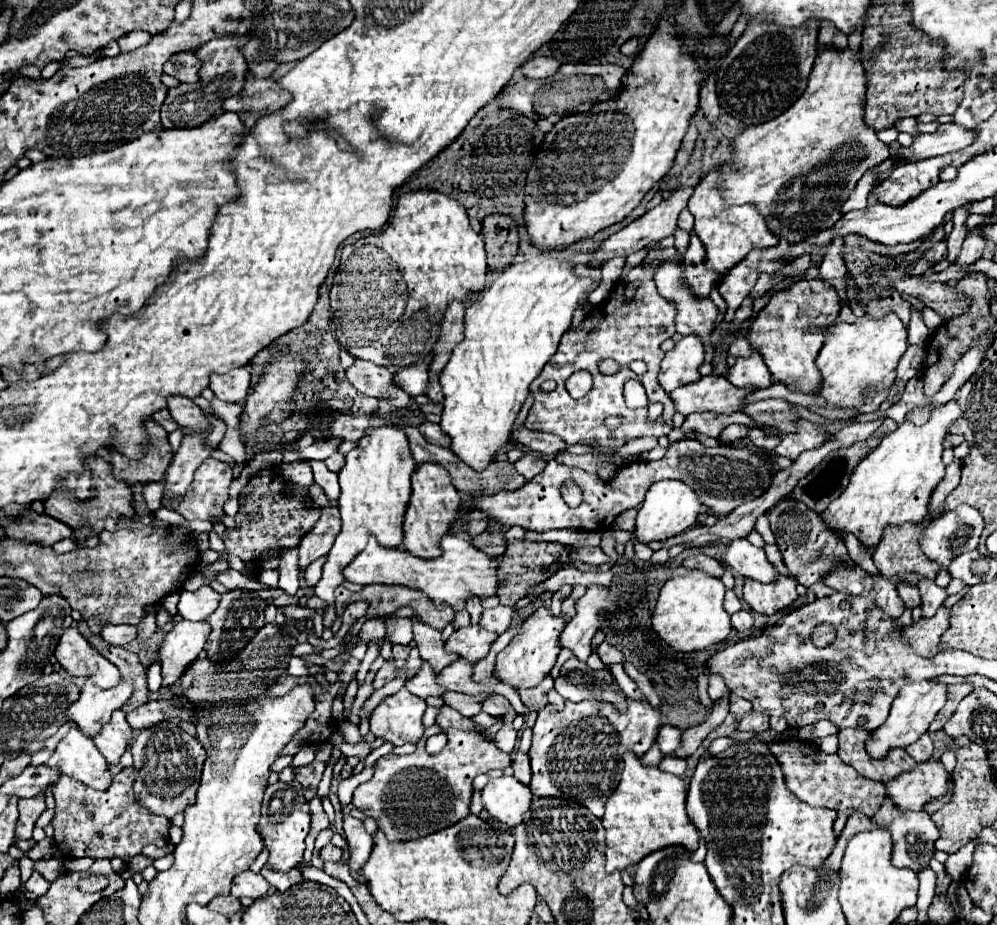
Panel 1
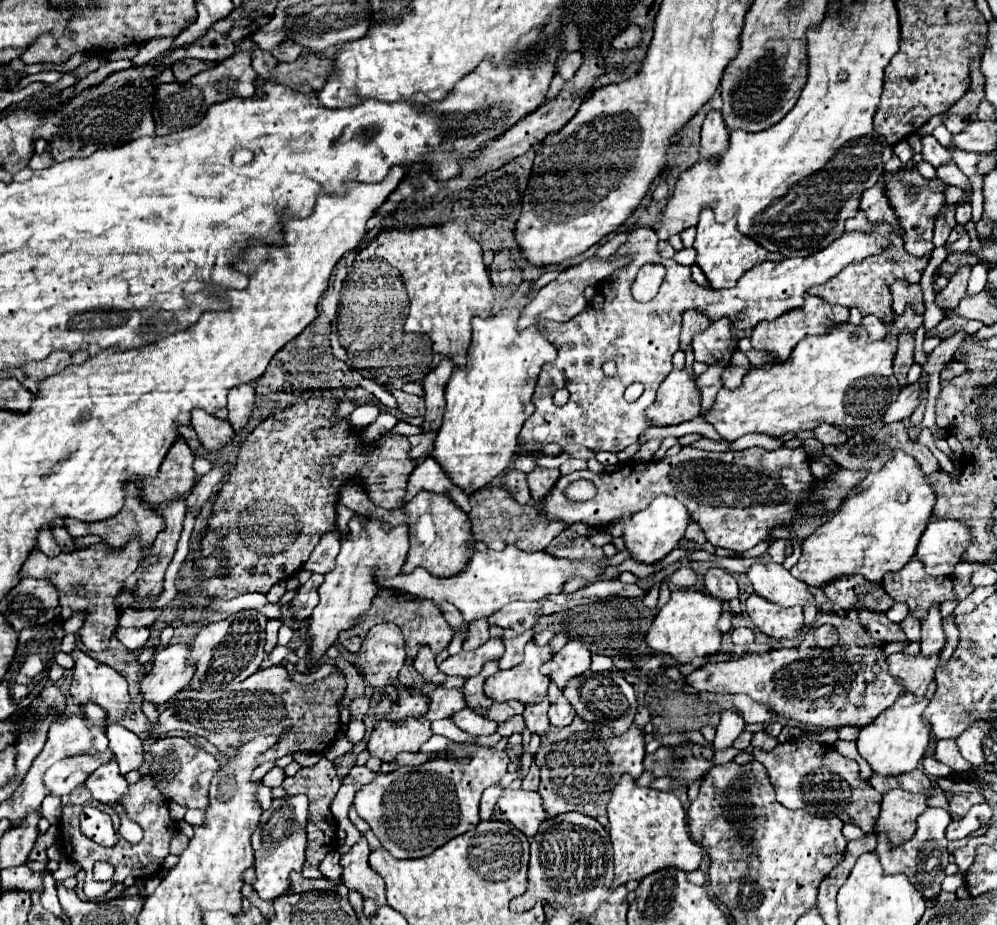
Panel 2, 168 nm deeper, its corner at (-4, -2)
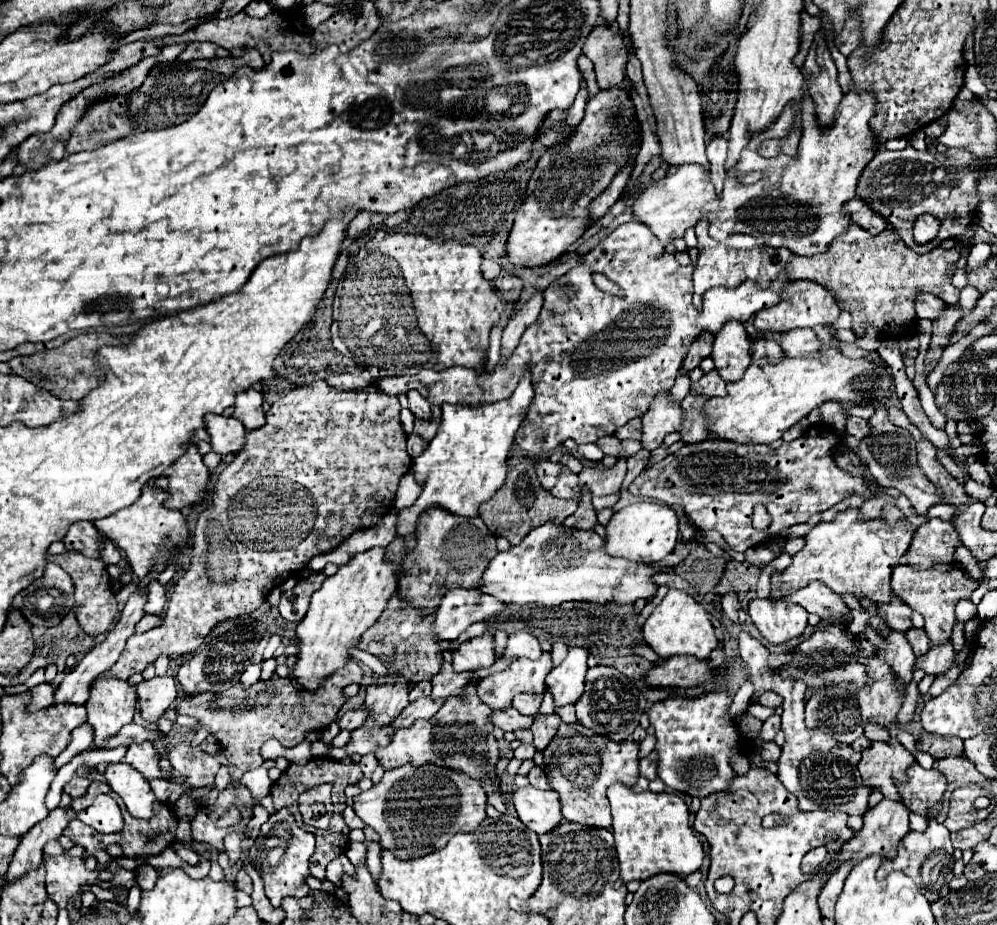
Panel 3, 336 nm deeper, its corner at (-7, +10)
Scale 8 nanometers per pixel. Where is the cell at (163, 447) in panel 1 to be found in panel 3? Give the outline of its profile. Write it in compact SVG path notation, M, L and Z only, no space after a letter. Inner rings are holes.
M189 445L187 451L179 457L177 463L173 463L173 473L169 477L169 493L171 493L171 499L167 501L169 509L183 509L183 507L193 507L197 503L201 503L207 495L207 485L209 485L209 469L205 467L203 459L201 459L201 453L197 449L197 445Z

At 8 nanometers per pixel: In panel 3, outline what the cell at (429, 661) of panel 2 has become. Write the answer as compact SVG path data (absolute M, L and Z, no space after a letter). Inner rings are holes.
M443 663L441 673L433 677L431 681L433 685L431 699L437 701L437 699L447 699L447 697L461 697L467 685L477 685L477 683L479 679L473 677L473 673L455 673L449 663Z

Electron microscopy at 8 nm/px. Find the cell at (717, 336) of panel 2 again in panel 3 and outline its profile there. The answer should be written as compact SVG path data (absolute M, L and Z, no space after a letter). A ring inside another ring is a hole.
M739 321L725 323L723 329L715 335L713 355L711 355L719 375L727 383L739 381L751 363L751 355L753 349L745 327Z

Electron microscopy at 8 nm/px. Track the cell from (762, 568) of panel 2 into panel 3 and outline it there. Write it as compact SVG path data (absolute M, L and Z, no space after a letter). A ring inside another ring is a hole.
M819 581L785 597L785 601L801 605L807 613L819 615L829 625L843 625L849 619L849 607L845 605L843 597L833 593Z

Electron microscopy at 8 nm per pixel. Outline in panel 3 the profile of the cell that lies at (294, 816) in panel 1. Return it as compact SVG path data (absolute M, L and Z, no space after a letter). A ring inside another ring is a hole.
M287 809L277 811L269 817L267 823L263 823L259 837L255 839L251 851L249 851L249 863L257 869L265 883L265 895L267 899L279 907L283 897L305 897L309 895L309 887L305 879L309 877L309 859L315 853L315 837L311 833L305 833L297 827L293 815Z

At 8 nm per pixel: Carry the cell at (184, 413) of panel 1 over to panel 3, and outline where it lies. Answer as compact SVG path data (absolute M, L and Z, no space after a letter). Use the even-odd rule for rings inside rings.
M209 415L205 417L207 433L211 435L211 447L219 455L239 453L245 445L245 427L235 417L225 419L223 415Z

